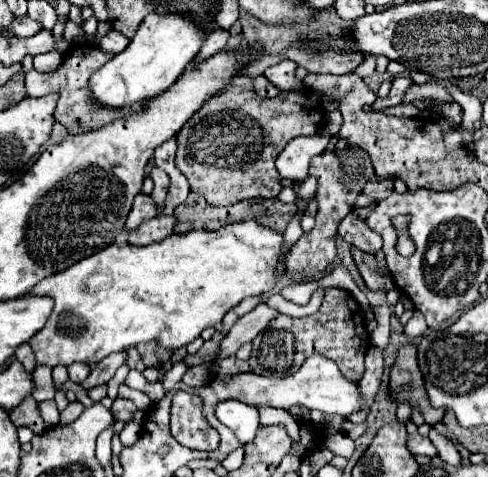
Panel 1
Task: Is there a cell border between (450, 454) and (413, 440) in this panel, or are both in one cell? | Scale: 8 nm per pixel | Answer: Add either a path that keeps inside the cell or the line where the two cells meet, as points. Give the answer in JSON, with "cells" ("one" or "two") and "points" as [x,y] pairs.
{"cells":"two","points":[[428,437],[431,440],[431,443],[433,443],[433,445],[437,448],[438,456]]}

